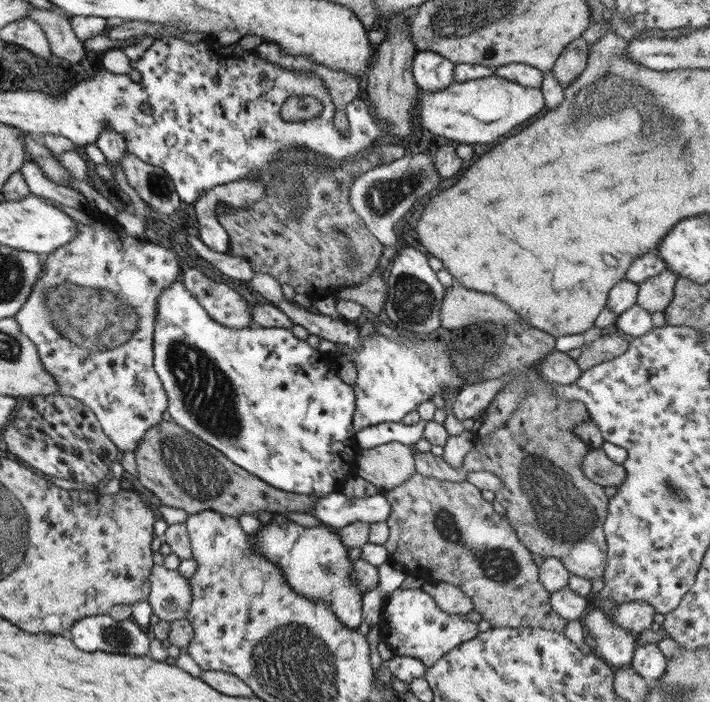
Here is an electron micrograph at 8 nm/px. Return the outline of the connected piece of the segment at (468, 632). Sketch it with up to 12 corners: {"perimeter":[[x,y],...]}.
{"perimeter":[[421,588],[384,597],[379,637],[430,668],[478,624]]}

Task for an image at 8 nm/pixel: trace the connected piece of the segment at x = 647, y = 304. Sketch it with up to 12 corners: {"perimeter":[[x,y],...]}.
{"perimeter":[[668,268],[638,286],[636,304],[666,312],[677,274]]}

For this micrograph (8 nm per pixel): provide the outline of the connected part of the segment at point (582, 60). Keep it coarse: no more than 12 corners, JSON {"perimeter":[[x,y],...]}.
{"perimeter":[[580,37],[567,44],[551,72],[563,89],[586,68],[589,48]]}

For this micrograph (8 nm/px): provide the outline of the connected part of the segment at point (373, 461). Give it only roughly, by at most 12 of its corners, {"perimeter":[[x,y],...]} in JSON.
{"perimeter":[[412,445],[358,450],[354,474],[384,493],[416,472]]}

